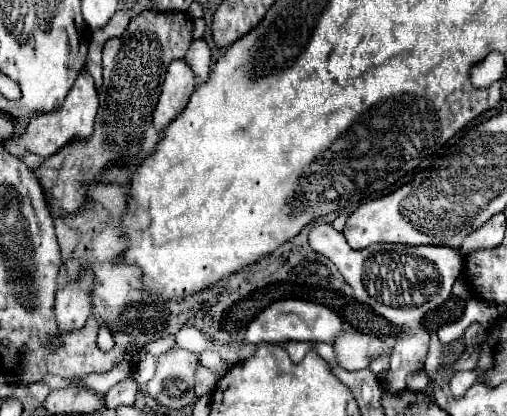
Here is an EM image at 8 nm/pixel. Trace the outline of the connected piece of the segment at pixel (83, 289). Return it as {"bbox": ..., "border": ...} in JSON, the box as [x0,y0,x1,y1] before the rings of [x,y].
{"bbox":[54,271,92,333],"border":[[[84,271],[80,283],[70,283],[68,287],[56,291],[54,317],[60,331],[70,333],[86,323],[90,315],[90,299],[88,299],[90,285],[92,285],[92,273]]]}

